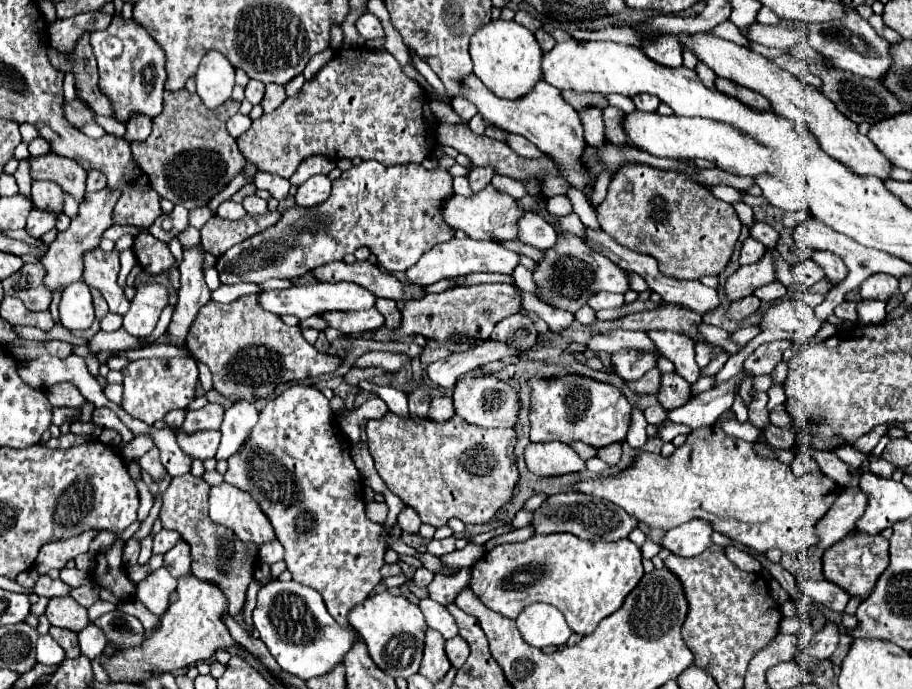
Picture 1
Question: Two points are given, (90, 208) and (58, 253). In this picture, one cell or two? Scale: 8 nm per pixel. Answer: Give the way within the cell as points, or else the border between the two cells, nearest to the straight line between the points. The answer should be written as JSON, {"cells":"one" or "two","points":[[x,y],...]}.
{"cells":"one","points":[[79,233]]}

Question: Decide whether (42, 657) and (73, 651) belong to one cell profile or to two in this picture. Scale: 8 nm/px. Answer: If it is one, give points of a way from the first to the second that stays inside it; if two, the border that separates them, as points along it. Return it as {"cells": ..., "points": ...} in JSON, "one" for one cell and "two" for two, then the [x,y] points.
{"cells":"two","points":[[49,634],[63,648],[63,651],[65,651],[66,658]]}

